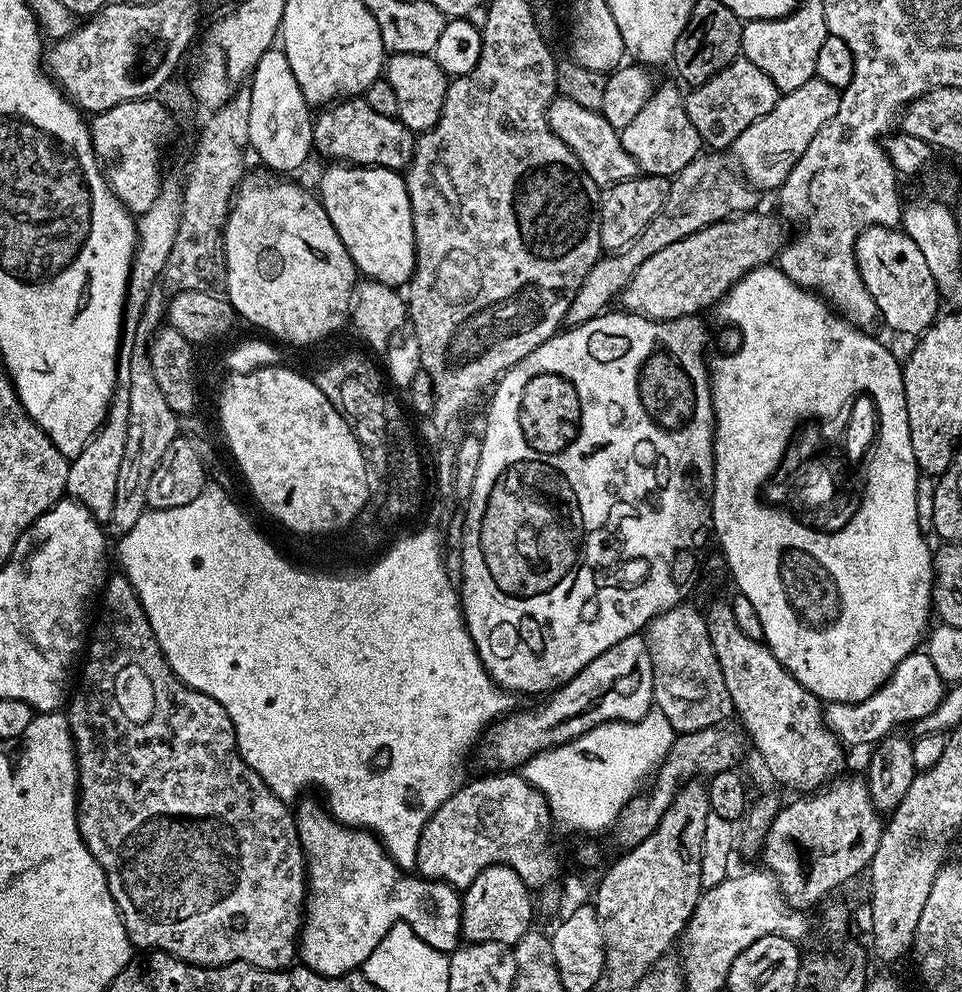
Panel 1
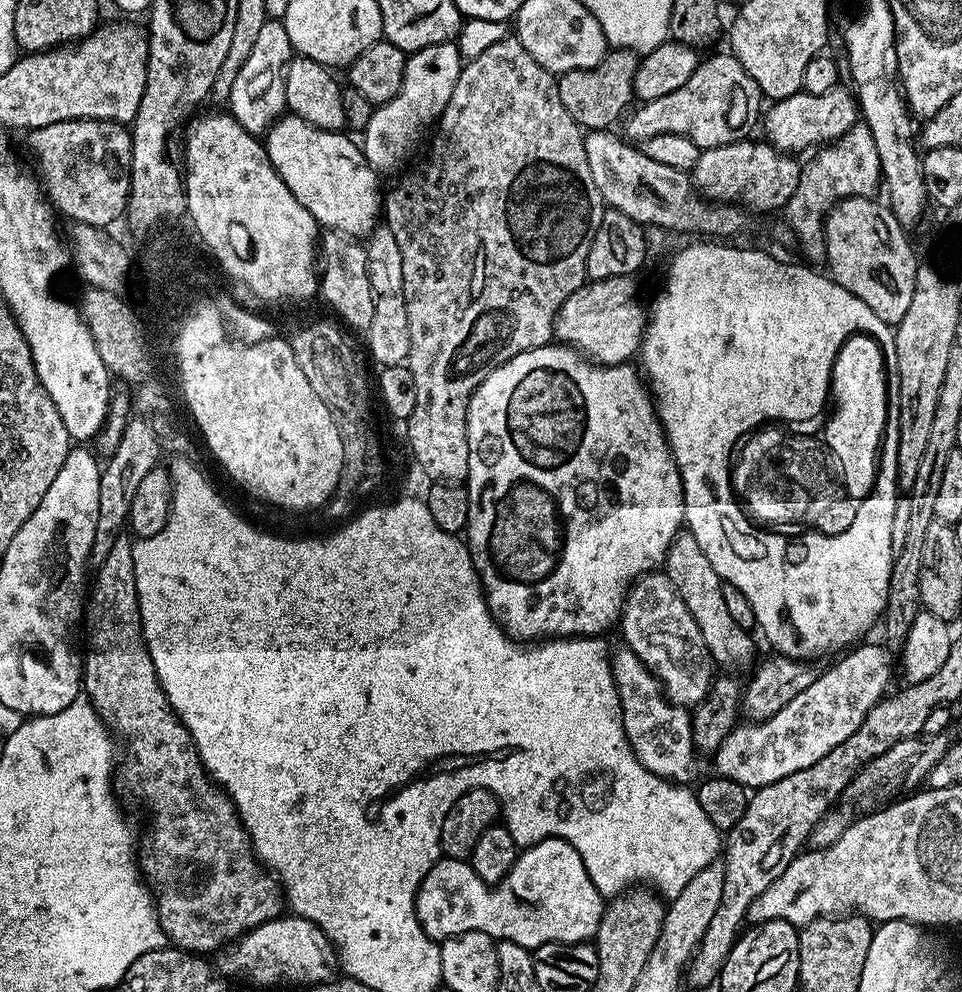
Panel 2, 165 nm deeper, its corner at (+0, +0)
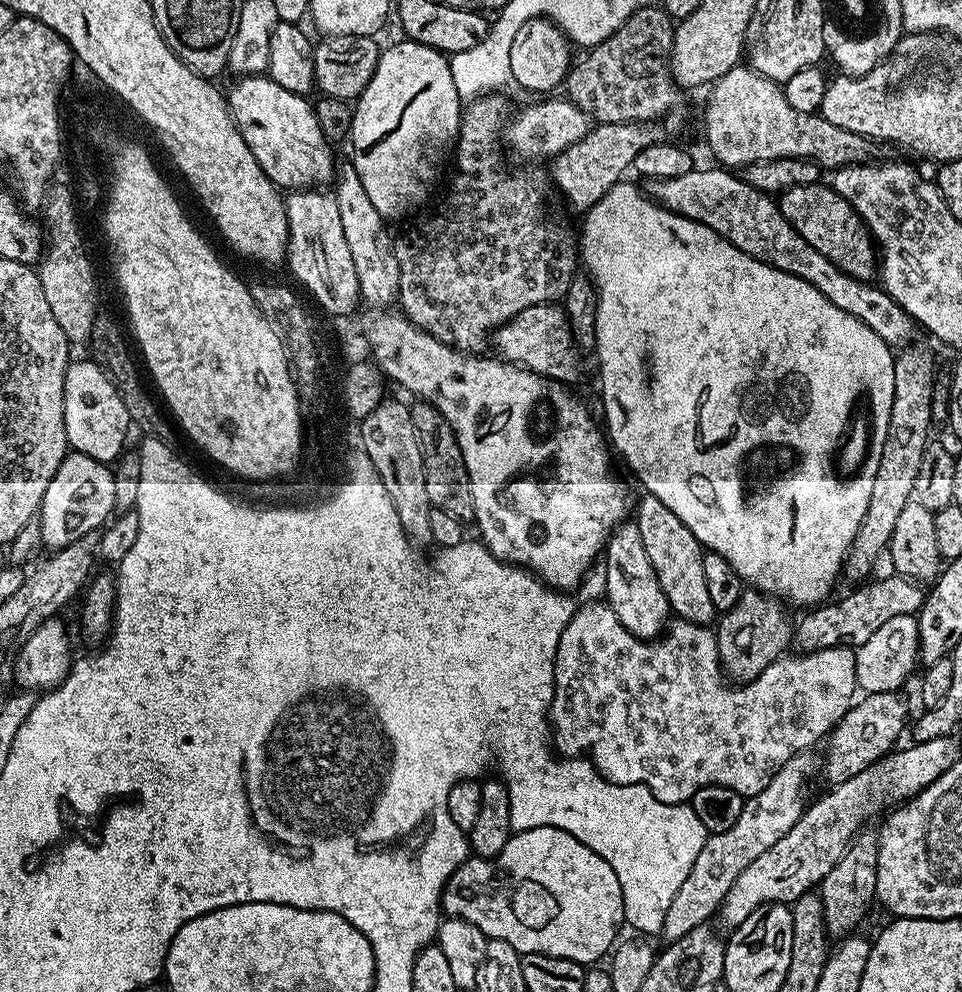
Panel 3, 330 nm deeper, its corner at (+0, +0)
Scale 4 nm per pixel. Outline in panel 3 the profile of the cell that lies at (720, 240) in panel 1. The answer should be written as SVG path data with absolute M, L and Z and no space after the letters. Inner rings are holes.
M549 302L530 306L522 310L514 318L510 318L494 333L494 348L509 364L519 364L540 376L548 376L552 380L572 382L579 366L578 349L572 338L571 326L567 314L559 303ZM578 356L578 357L576 357Z

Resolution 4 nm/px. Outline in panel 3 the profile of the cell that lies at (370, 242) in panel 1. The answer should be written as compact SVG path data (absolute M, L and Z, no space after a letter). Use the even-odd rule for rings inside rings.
M267 74L242 76L235 82L237 84L226 92L228 109L232 111L242 138L246 138L246 146L250 146L250 154L258 158L258 166L262 166L273 184L281 190L312 190L317 185L327 185L324 183L333 179L338 160L332 157L333 145L322 134L322 126L318 126L315 107L311 103L307 104L309 101L305 97L282 90L282 86L278 86L278 82L274 82Z

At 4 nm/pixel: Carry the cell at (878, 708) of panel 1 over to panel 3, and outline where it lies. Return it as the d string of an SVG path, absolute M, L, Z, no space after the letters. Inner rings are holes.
M607 603L592 604L589 608L577 607L576 613L570 618L566 630L562 630L562 638L556 647L556 665L554 666L554 694L552 706L548 709L550 721L550 740L555 751L564 758L580 758L590 753L590 759L596 766L596 771L615 784L645 784L658 798L667 804L683 804L691 801L692 796L702 786L721 784L730 790L738 790L745 798L761 792L774 778L774 774L790 758L807 753L811 744L816 744L840 723L841 718L848 712L857 695L856 686L856 654L853 649L823 648L817 652L803 654L785 654L775 660L758 678L749 684L733 686L726 682L726 677L720 666L718 646L715 631L709 625L686 622L679 618L673 619L667 625L666 631L655 640L640 640L614 614L614 610Z

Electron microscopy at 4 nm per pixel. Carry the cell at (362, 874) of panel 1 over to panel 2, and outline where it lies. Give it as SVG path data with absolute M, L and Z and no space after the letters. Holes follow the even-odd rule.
M550 836L548 839L538 842L534 846L523 849L517 855L514 866L506 874L506 878L502 878L497 884L487 884L482 878L478 878L478 874L472 869L471 863L468 860L450 860L441 858L436 861L436 864L428 873L426 878L420 883L420 889L416 891L416 917L422 926L422 930L430 939L437 942L443 942L454 938L458 934L466 934L467 932L485 932L487 936L491 936L493 940L499 942L509 940L518 946L535 950L541 948L543 944L582 944L591 941L596 935L598 926L604 917L606 907L605 897L600 895L600 892L594 886L594 882L590 882L590 874L584 865L584 859L578 854L578 850L574 850L574 846L570 846L568 841L560 840L556 836Z

